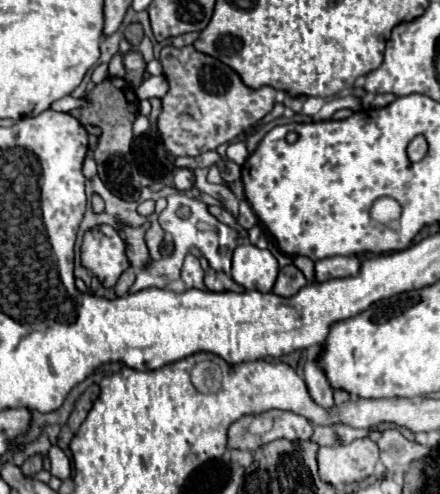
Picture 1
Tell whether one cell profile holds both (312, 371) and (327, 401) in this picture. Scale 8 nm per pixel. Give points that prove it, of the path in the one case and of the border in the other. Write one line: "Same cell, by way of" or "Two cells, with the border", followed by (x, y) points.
Same cell, by way of (327, 396)

